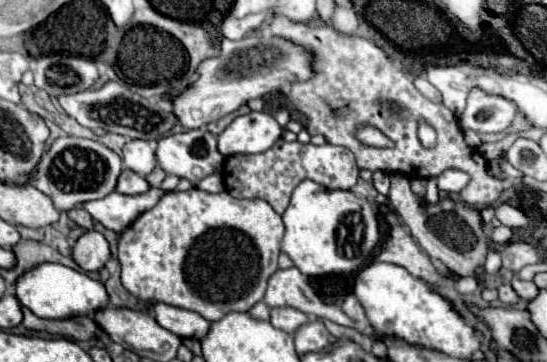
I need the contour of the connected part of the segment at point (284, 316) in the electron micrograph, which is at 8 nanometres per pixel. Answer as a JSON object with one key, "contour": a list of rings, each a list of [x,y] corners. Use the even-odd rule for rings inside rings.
{"contour":[[[274,307],[270,311],[270,323],[286,333],[294,333],[306,321],[308,321],[308,315],[304,315],[294,307]]]}

